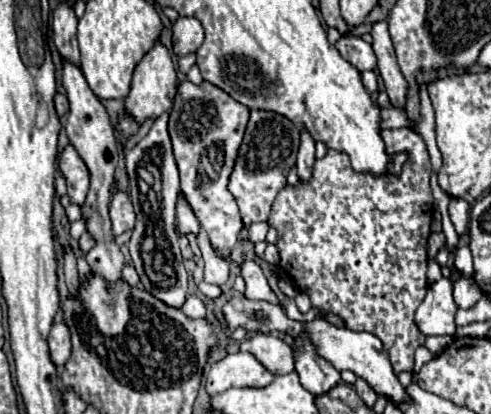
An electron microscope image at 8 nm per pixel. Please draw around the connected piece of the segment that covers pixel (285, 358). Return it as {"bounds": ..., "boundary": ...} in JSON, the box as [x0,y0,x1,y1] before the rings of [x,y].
{"bounds":[240,333,294,375],"boundary":[[[258,333],[252,339],[246,339],[244,343],[240,343],[240,349],[250,351],[270,373],[282,375],[282,373],[294,371],[292,347],[274,335]]]}

